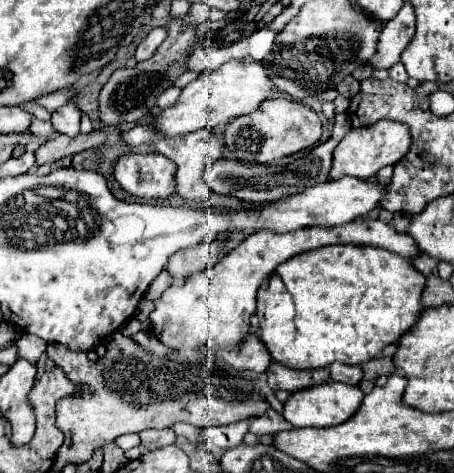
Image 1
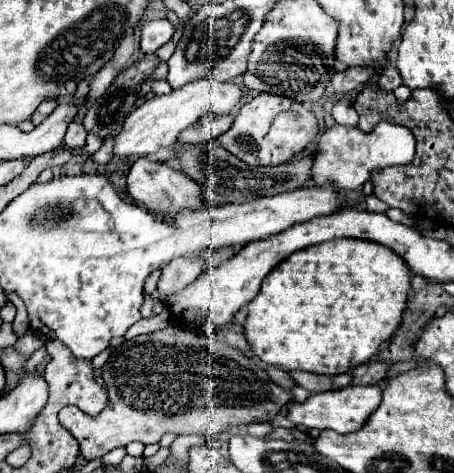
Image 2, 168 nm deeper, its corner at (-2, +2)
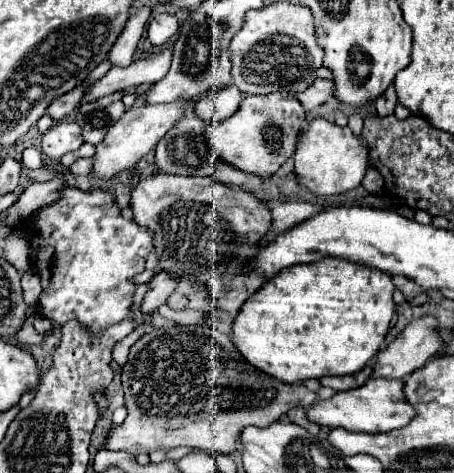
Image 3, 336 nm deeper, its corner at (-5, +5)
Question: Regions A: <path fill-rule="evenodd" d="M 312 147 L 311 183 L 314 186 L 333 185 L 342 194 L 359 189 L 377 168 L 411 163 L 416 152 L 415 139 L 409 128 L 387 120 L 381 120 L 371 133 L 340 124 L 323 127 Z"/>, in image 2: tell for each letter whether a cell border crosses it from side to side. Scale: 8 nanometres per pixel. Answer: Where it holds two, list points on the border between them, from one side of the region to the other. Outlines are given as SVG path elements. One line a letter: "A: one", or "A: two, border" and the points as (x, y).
A: one

